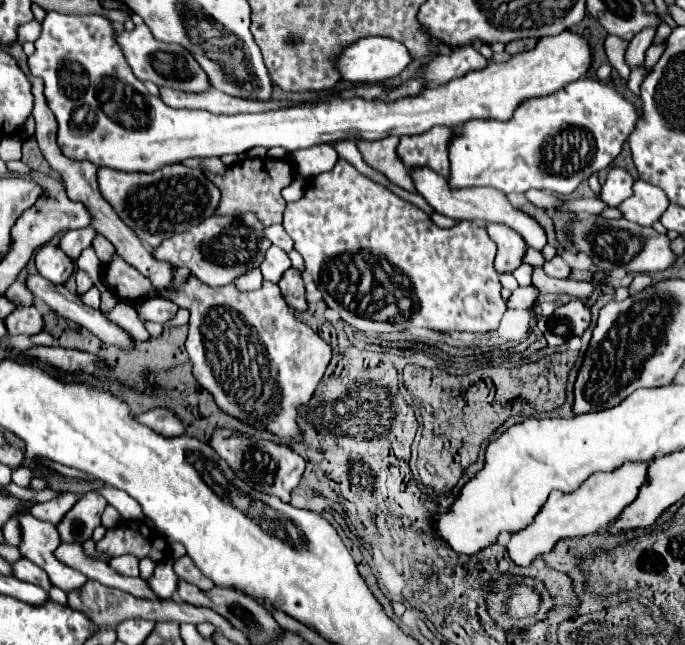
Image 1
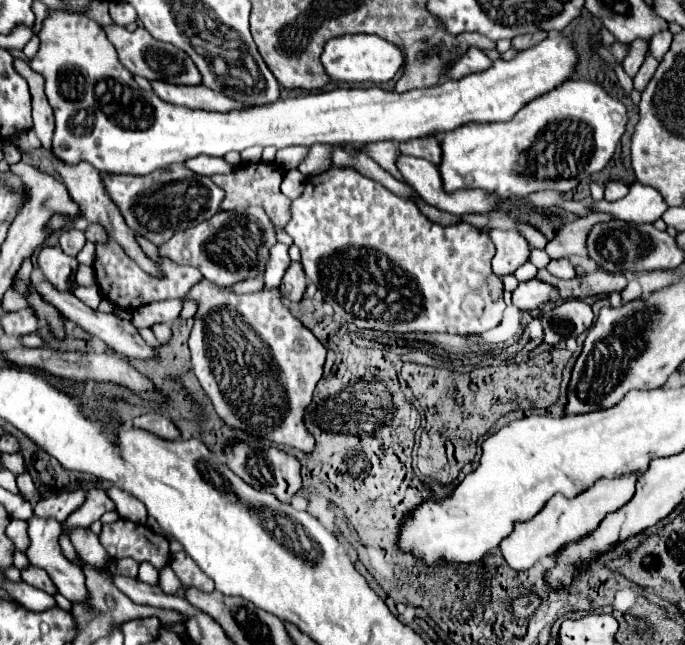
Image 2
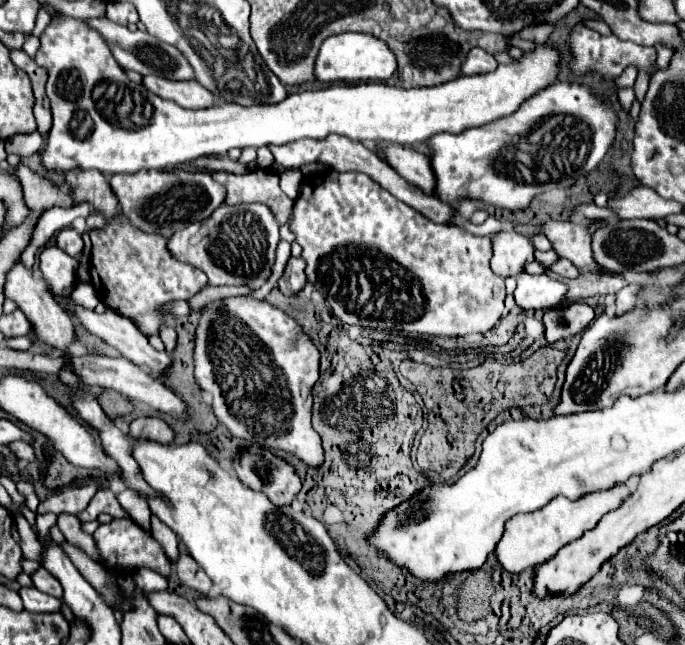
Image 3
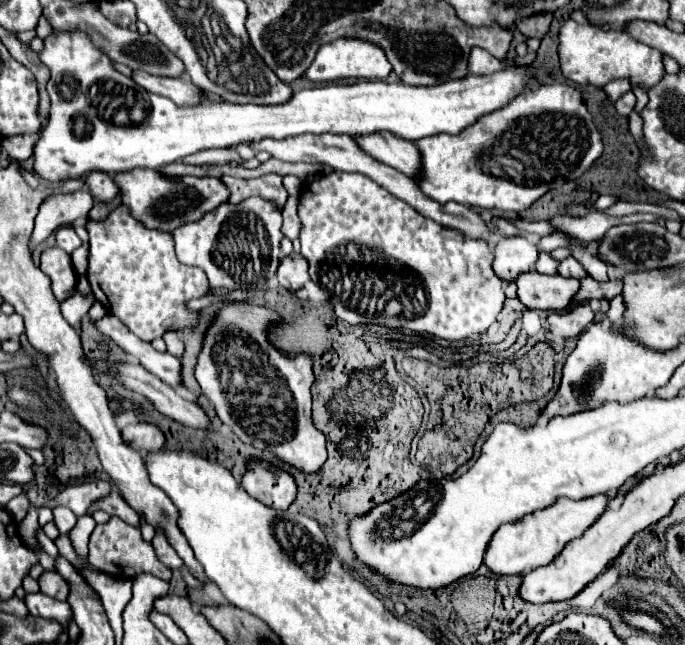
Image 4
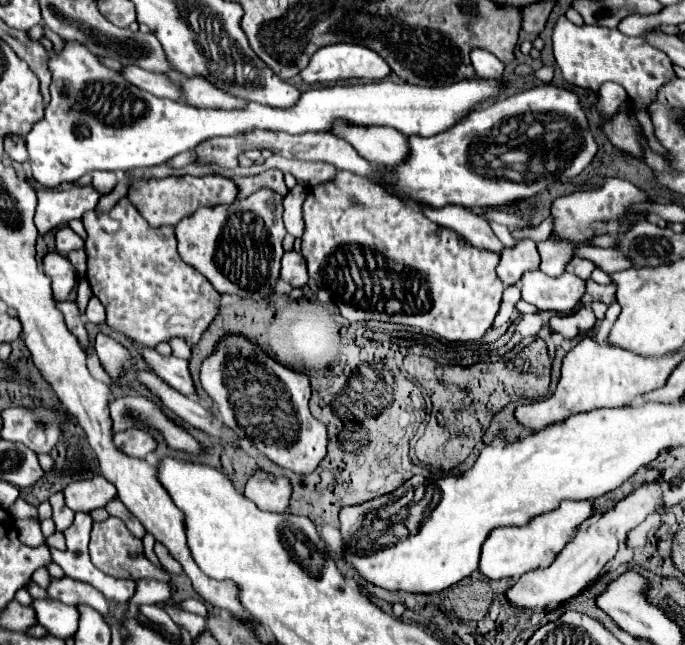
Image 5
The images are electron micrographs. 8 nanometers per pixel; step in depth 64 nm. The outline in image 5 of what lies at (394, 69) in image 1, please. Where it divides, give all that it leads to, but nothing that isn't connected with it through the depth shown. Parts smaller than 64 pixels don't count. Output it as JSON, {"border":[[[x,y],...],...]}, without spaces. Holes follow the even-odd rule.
{"border":[[[330,44],[320,48],[310,64],[300,72],[302,80],[306,84],[328,84],[328,82],[338,82],[338,80],[352,80],[352,78],[364,78],[364,80],[382,80],[390,74],[390,66],[386,64],[386,60],[360,44]]]}

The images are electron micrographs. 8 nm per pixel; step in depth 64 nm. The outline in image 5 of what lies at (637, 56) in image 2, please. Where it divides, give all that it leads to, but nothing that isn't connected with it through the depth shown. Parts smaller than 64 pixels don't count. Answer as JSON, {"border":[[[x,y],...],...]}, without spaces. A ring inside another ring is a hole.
{"border":[[[608,82],[608,84],[600,86],[598,96],[600,96],[600,100],[598,100],[600,114],[606,116],[606,118],[610,118],[610,116],[614,116],[618,112],[618,106],[626,100],[628,94],[626,94],[626,90],[620,84]]]}

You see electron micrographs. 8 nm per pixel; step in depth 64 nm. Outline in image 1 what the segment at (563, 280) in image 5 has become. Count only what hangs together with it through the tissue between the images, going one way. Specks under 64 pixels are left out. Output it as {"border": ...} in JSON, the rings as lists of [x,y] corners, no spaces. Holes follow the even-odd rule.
{"border":[[[528,286],[528,288],[516,288],[510,298],[506,300],[506,308],[510,310],[518,310],[518,308],[530,308],[532,302],[536,300],[538,292],[534,286]]]}

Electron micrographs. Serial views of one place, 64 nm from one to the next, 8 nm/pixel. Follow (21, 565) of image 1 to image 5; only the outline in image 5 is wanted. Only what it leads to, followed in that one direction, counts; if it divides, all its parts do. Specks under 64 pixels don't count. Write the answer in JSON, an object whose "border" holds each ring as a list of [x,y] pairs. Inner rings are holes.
{"border":[[[68,576],[50,578],[50,584],[48,584],[46,592],[48,592],[48,596],[52,600],[64,602],[64,604],[72,604],[72,606],[88,604],[88,606],[96,608],[104,616],[108,616],[108,612],[110,612],[110,602],[96,588],[92,588],[86,582],[72,580]]]}

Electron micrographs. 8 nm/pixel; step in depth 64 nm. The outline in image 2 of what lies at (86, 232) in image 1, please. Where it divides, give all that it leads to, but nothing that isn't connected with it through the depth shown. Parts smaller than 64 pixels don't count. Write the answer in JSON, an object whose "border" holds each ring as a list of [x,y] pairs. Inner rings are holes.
{"border":[[[68,228],[60,236],[60,248],[68,256],[76,256],[84,244],[86,244],[86,236],[84,236],[84,232],[80,232],[76,228]]]}

